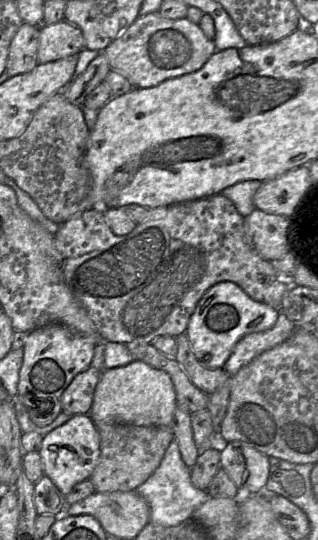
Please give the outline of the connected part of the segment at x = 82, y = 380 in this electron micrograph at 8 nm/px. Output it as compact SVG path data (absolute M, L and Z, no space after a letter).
M89 367L73 378L61 397L62 412L69 415L90 413L94 392L102 371Z

